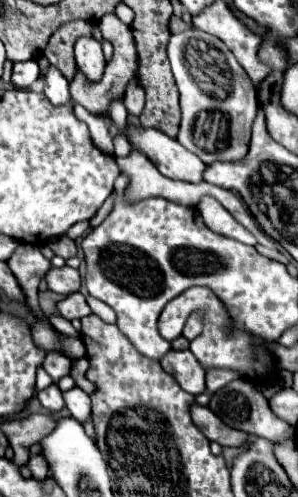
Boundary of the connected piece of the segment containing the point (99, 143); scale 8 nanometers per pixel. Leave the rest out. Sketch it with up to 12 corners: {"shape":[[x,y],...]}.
{"shape":[[82,105],[74,113],[90,129],[94,145],[114,155],[108,117],[92,115]]}

